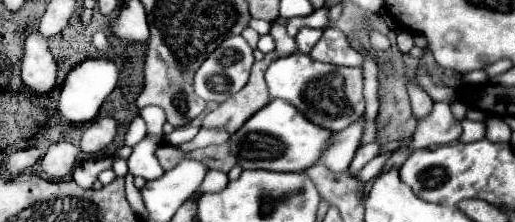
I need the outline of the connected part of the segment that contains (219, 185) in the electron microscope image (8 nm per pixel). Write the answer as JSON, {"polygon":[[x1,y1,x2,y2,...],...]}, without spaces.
{"polygon":[[210,170,206,174,206,180,202,180,202,184,198,186,198,190,194,192,194,196,191,196,190,199,196,197,198,194,206,194,206,192,220,192,226,184,228,184,228,176,224,172]]}

